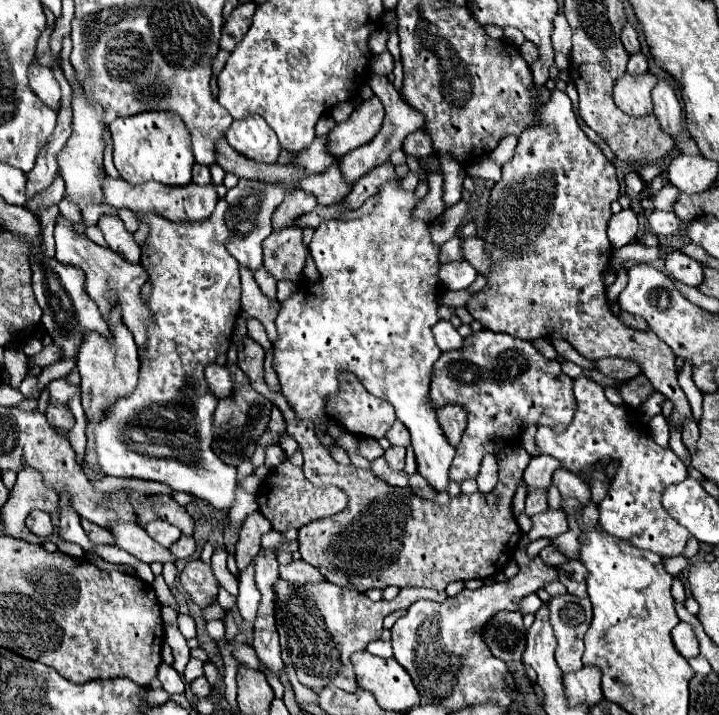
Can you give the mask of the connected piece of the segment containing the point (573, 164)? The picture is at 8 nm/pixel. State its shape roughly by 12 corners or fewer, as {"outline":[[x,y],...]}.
{"outline":[[563,91],[488,199],[490,331],[634,359],[690,405],[674,355],[610,311],[614,165]]}

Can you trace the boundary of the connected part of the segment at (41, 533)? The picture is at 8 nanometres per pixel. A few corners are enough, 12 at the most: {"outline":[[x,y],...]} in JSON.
{"outline":[[32,511],[26,517],[26,527],[38,535],[52,533],[50,515]]}

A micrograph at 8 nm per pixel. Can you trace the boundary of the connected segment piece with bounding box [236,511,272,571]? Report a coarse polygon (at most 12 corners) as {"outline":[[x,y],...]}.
{"outline":[[262,513],[244,519],[236,543],[236,565],[246,569],[272,527]]}

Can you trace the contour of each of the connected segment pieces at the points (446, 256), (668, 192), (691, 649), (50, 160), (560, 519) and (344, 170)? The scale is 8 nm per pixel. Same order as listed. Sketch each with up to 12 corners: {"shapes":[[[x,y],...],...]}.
{"shapes":[[[460,237],[442,245],[440,263],[462,261]],[[664,185],[652,197],[656,209],[672,211],[680,191]],[[680,621],[672,631],[674,645],[682,657],[698,655],[690,623]],[[52,69],[62,89],[58,121],[28,173],[26,195],[44,191],[58,173],[56,157],[70,137],[72,89]],[[548,509],[532,517],[528,541],[568,531],[562,511]],[[384,75],[368,85],[386,107],[370,143],[340,159],[354,185],[390,161],[410,133],[424,127],[422,113],[402,101]]]}

